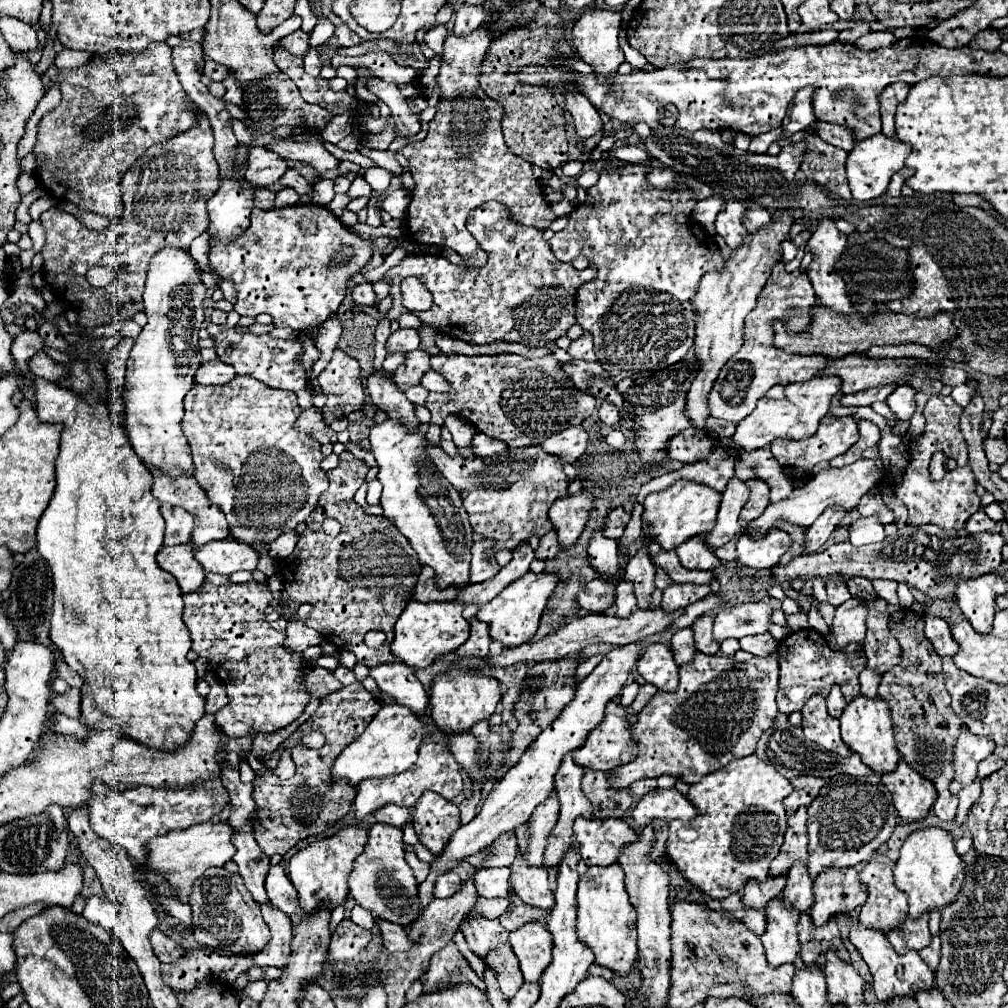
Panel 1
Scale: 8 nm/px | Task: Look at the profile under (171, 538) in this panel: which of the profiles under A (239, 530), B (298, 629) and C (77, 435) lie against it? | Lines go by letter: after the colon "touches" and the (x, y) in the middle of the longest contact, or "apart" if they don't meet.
A: apart
B: apart
C: touches (165, 523)

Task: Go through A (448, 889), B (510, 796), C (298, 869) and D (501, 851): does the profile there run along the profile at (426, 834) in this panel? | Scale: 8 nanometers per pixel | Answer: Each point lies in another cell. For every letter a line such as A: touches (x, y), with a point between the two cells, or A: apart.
A: apart
B: touches (449, 839)
C: apart
D: apart

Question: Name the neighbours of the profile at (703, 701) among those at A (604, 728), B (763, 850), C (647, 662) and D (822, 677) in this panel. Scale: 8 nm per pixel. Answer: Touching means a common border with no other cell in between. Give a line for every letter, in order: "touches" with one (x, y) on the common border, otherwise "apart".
A: touches (637, 750)
B: touches (722, 767)
C: touches (677, 685)
D: touches (778, 680)

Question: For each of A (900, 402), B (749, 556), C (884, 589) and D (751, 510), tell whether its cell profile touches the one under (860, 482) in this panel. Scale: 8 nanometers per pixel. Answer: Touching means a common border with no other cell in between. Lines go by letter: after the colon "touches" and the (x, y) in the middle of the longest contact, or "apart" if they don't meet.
A: apart
B: touches (758, 536)
C: apart
D: touches (757, 517)

